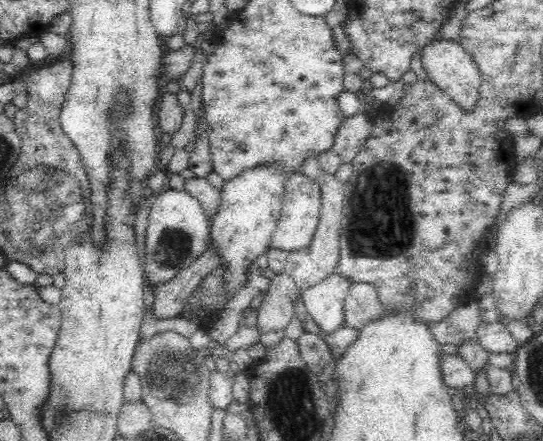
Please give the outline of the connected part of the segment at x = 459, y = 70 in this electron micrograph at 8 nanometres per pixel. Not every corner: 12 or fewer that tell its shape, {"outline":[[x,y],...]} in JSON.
{"outline":[[434,39],[421,51],[428,76],[466,113],[482,75],[459,42]]}

